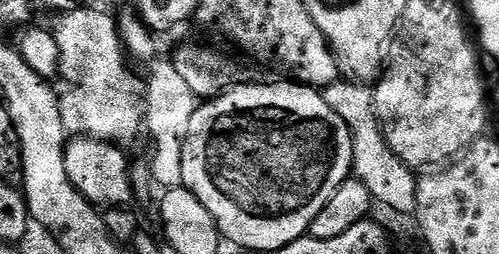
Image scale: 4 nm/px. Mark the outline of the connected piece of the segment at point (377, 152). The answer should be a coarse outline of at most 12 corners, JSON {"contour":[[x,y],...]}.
{"contour":[[337,80],[326,104],[346,120],[352,174],[373,203],[416,213],[413,167],[388,146],[371,85]]}

